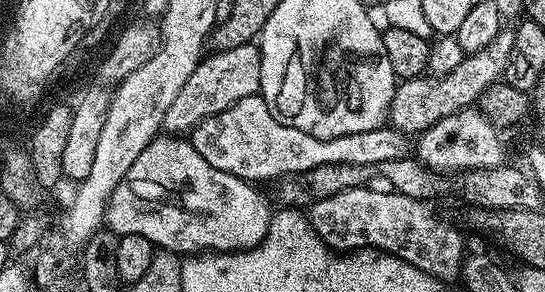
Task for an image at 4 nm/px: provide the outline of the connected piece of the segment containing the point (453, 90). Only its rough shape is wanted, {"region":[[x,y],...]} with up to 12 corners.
{"region":[[512,31],[436,78],[400,81],[392,127],[420,134],[504,77]]}

